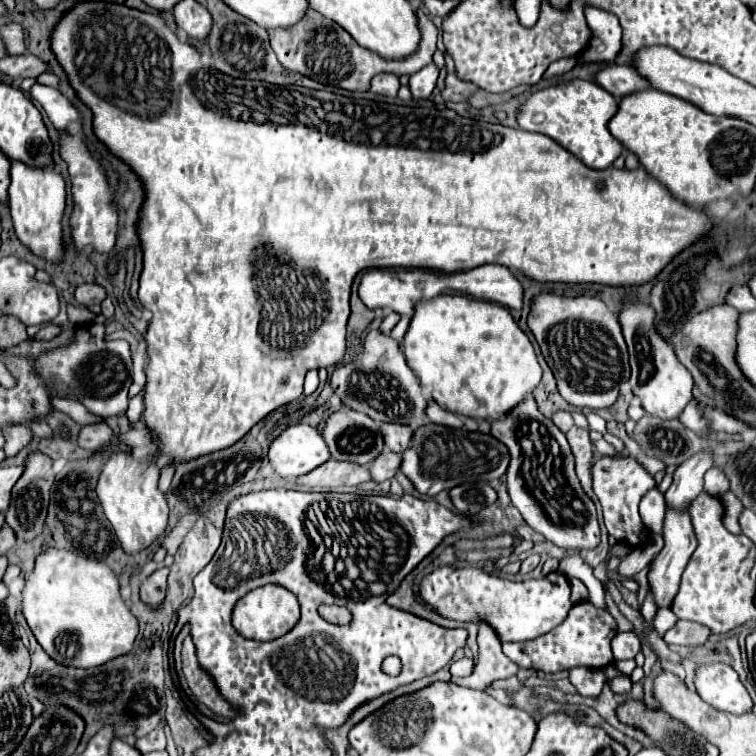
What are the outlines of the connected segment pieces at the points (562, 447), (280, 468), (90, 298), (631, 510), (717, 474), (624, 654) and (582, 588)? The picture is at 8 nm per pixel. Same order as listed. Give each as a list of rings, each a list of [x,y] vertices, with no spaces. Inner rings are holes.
[[[526,397],[524,405],[508,413],[504,421],[492,421],[492,435],[510,451],[508,493],[524,521],[562,549],[594,549],[600,543],[596,505],[580,487],[564,433],[538,411],[534,397]]]
[[[298,423],[274,439],[268,457],[280,477],[298,479],[330,461],[330,451],[320,431]]]
[[[84,283],[76,289],[74,293],[76,301],[84,307],[90,307],[90,305],[100,305],[104,299],[106,299],[106,289],[98,283]]]
[[[602,457],[592,465],[592,489],[602,503],[604,523],[610,535],[614,535],[618,541],[626,539],[626,543],[630,543],[630,533],[635,533],[640,536],[638,543],[646,545],[650,533],[638,515],[638,503],[642,495],[650,491],[654,485],[656,485],[654,477],[634,457],[624,457],[624,459]]]
[[[712,467],[706,471],[704,489],[716,497],[722,497],[728,491],[728,479],[720,467]]]
[[[618,633],[614,639],[612,639],[612,651],[614,651],[614,657],[620,661],[620,659],[634,659],[638,653],[640,653],[640,639],[636,633]]]
[[[576,578],[570,580],[570,583],[571,600],[574,601],[574,603],[582,603],[582,601],[586,601],[586,599],[588,599],[588,589],[586,589],[586,585]]]

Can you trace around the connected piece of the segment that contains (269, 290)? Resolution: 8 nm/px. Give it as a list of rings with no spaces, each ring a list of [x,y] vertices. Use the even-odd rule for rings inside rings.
[[[84,1],[80,5],[76,5],[70,13],[66,13],[60,23],[56,25],[54,33],[52,33],[52,51],[56,53],[56,59],[60,61],[60,65],[64,67],[64,71],[68,73],[70,85],[76,89],[78,97],[92,109],[94,113],[94,133],[96,137],[114,153],[118,155],[124,163],[128,163],[136,175],[144,181],[146,187],[146,203],[142,207],[142,219],[138,223],[138,235],[142,241],[142,251],[144,251],[144,269],[140,275],[140,289],[138,289],[138,299],[140,303],[152,311],[152,321],[148,325],[146,331],[146,345],[148,345],[148,363],[144,367],[146,371],[146,389],[144,389],[144,413],[142,419],[148,427],[148,431],[152,433],[152,437],[158,441],[158,457],[166,457],[168,463],[178,465],[178,463],[186,463],[190,459],[214,453],[214,451],[222,451],[230,445],[234,445],[236,441],[240,441],[258,421],[262,421],[268,413],[272,413],[274,409],[288,405],[292,401],[296,401],[302,395],[302,385],[304,385],[304,377],[310,369],[320,369],[320,367],[328,367],[328,365],[338,365],[344,357],[346,351],[346,321],[350,315],[350,285],[356,277],[358,271],[368,269],[368,267],[406,267],[406,269],[432,269],[432,271],[442,271],[442,273],[454,273],[454,271],[466,271],[466,269],[474,269],[486,263],[498,263],[504,265],[512,271],[518,271],[526,277],[532,277],[536,281],[552,281],[552,283],[604,283],[604,285],[640,285],[646,283],[650,279],[654,279],[660,269],[664,269],[664,265],[668,265],[668,261],[674,257],[674,253],[678,253],[680,249],[688,247],[690,243],[698,241],[712,225],[708,221],[708,217],[702,211],[690,209],[688,205],[684,205],[682,201],[674,199],[668,189],[664,189],[664,185],[660,185],[656,179],[652,179],[642,167],[636,171],[628,171],[628,169],[614,169],[608,167],[604,171],[594,171],[584,167],[572,153],[564,151],[560,145],[556,145],[550,137],[532,133],[532,131],[522,131],[522,129],[510,129],[504,125],[494,125],[494,123],[486,123],[486,121],[476,121],[476,119],[466,119],[460,117],[456,111],[452,109],[428,109],[428,107],[406,107],[406,105],[388,105],[388,103],[376,103],[376,101],[366,101],[366,99],[348,99],[348,97],[340,97],[328,91],[314,91],[314,89],[306,89],[306,87],[298,87],[298,85],[272,85],[272,83],[264,83],[264,81],[246,81],[246,79],[232,79],[224,73],[216,73],[214,67],[206,67],[200,59],[200,53],[188,45],[186,41],[180,41],[170,29],[168,25],[152,13],[142,13],[138,9],[130,9],[126,5],[116,5],[116,3],[104,3],[104,1]],[[292,261],[296,271],[286,271],[286,263]]]

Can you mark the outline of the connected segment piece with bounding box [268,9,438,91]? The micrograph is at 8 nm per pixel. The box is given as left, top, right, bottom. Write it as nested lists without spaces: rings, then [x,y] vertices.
[[[306,9],[304,17],[292,27],[268,29],[268,35],[270,35],[270,45],[276,51],[278,61],[284,69],[298,71],[324,85],[334,85],[334,87],[348,89],[348,91],[368,91],[372,77],[378,73],[388,71],[388,73],[398,73],[398,75],[414,75],[416,71],[420,71],[424,65],[432,61],[432,55],[436,51],[436,35],[438,35],[436,25],[422,9],[416,9],[416,19],[418,19],[422,39],[420,39],[418,49],[412,55],[404,57],[402,61],[388,61],[380,57],[378,53],[360,47],[350,37],[350,33],[346,33],[338,23],[332,23],[330,19],[322,17],[314,9]]]

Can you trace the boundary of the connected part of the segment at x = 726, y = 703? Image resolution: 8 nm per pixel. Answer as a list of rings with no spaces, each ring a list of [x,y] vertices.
[[[702,663],[694,673],[698,695],[718,711],[744,713],[752,709],[752,699],[740,683],[738,673],[726,663]]]

